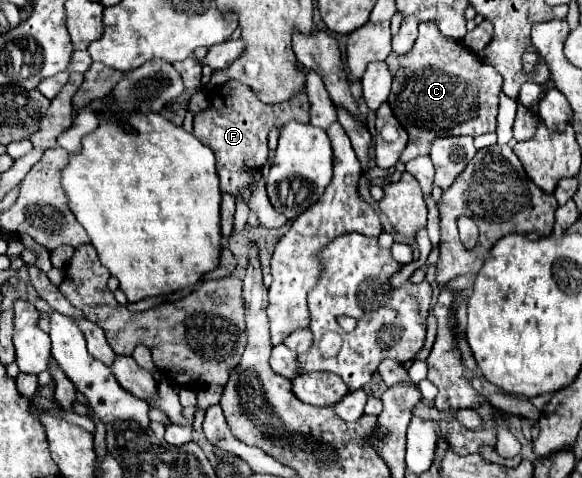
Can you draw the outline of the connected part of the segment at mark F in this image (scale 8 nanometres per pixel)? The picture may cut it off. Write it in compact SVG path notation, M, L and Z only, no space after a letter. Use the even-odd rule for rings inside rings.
M226 81L220 87L206 91L210 107L194 115L194 135L208 145L216 155L216 169L220 175L220 191L248 201L250 183L262 175L262 169L268 161L268 133L274 127L298 119L308 121L308 97L304 93L292 95L284 103L266 105L262 103L248 85L240 81Z

